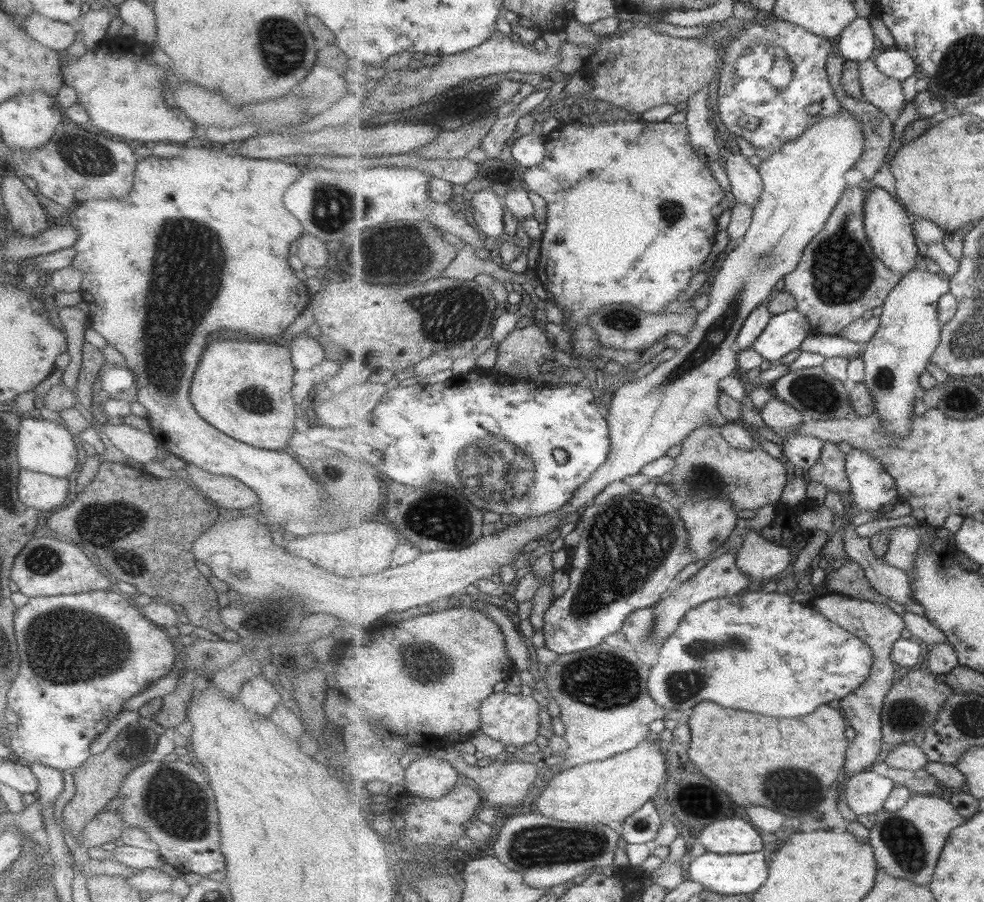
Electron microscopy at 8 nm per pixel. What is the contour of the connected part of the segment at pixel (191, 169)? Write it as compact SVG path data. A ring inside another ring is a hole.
M205 145L201 148L191 148L184 155L176 158L160 158L149 155L142 159L138 158L134 185L126 197L122 199L96 199L86 201L85 204L69 211L63 223L74 225L78 229L78 238L74 242L76 254L70 267L84 270L81 282L80 299L89 304L89 318L91 327L98 331L107 341L125 357L124 367L132 370L135 375L135 382L138 384L136 402L147 410L147 418L150 421L151 432L158 439L160 444L186 463L199 467L206 472L215 475L224 475L237 478L248 485L258 494L261 504L261 513L258 518L263 524L269 526L280 526L282 522L292 522L298 518L300 520L314 520L316 516L322 514L324 510L324 500L322 500L322 490L320 486L308 476L308 472L300 466L300 462L287 452L276 450L264 450L255 446L250 446L245 442L236 440L222 431L214 428L206 422L194 409L190 401L190 388L194 373L201 362L201 357L206 350L208 334L218 332L218 330L232 330L236 335L262 339L264 336L282 336L286 333L286 328L296 320L296 316L302 314L311 301L311 294L304 281L298 279L294 269L288 263L290 256L290 244L306 233L302 223L295 218L286 208L283 201L287 188L298 180L303 169L299 169L292 164L281 162L279 159L248 158L248 156L232 155L226 152L221 146Z

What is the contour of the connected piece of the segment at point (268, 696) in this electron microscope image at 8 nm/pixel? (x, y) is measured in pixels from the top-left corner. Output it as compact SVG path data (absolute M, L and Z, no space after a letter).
M263 674L246 680L238 698L252 714L266 718L271 716L274 708L282 705L278 687L273 686Z

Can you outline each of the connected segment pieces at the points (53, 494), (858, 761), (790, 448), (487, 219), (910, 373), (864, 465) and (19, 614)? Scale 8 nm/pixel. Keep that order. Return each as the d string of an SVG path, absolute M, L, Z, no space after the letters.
M20 469L19 498L22 504L36 510L56 510L68 496L68 477L58 478L42 472Z
M829 592L822 596L814 596L809 602L816 610L828 616L833 622L838 622L842 627L860 635L872 649L874 649L874 670L867 682L850 697L843 698L840 702L842 710L846 713L851 726L856 730L857 736L850 747L850 756L845 768L845 773L837 782L837 788L842 794L847 794L849 780L868 771L880 758L885 746L883 712L886 699L896 685L896 662L893 659L894 644L901 640L904 630L907 628L906 620L894 612L889 605L870 600L860 600L846 595Z
M796 434L784 440L785 458L800 469L811 469L822 458L827 441L814 435Z
M482 190L474 194L469 206L474 210L479 227L493 238L504 236L506 230L506 210L508 210L504 198L494 190Z
M917 267L903 277L897 288L892 290L890 298L883 308L882 326L878 334L871 340L862 355L867 363L866 386L872 390L876 398L876 414L882 414L884 426L898 438L906 438L912 432L912 418L916 412L916 402L921 395L926 395L922 388L922 376L928 370L928 364L936 355L943 341L944 323L941 321L941 298L951 292L951 279L944 280L939 273L930 272L927 268Z
M852 449L848 454L847 471L859 510L878 512L878 520L886 520L888 516L882 512L882 508L890 502L900 501L900 489L894 475L886 470L884 462L872 452Z
M98 590L81 594L52 597L38 596L30 598L30 601L24 606L16 609L13 624L17 638L18 652L20 652L20 670L18 670L14 682L12 682L8 690L7 704L8 707L19 716L19 725L6 743L12 750L12 757L18 757L21 762L27 764L39 762L61 771L73 771L90 758L90 744L92 744L94 738L98 737L108 728L108 724L110 724L122 710L125 710L126 702L130 700L132 696L149 688L158 678L162 678L162 676L170 672L170 668L172 668L174 660L176 660L173 638L164 630L161 630L158 625L147 620L140 611L140 607L136 605L132 606L132 604L127 601L124 594L110 592L110 590L108 590L108 592L106 592L106 590Z

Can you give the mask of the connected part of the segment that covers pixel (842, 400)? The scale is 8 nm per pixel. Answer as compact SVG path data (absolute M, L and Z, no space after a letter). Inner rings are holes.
M824 365L804 369L794 367L771 387L776 396L794 408L799 406L799 409L807 417L825 421L848 418L857 414L856 408L854 408L854 400L852 400L852 385L828 374Z

